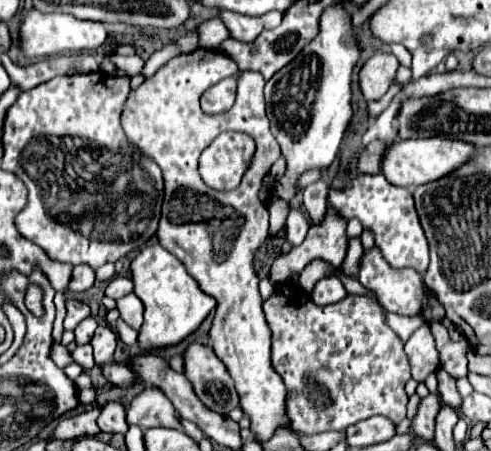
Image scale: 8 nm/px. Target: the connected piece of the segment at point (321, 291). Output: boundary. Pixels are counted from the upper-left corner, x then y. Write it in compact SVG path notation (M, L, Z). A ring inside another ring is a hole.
M327 276L327 278L321 278L313 292L311 292L311 300L317 304L317 306L327 306L327 304L335 304L335 302L341 302L343 298L347 296L341 280L337 276Z

